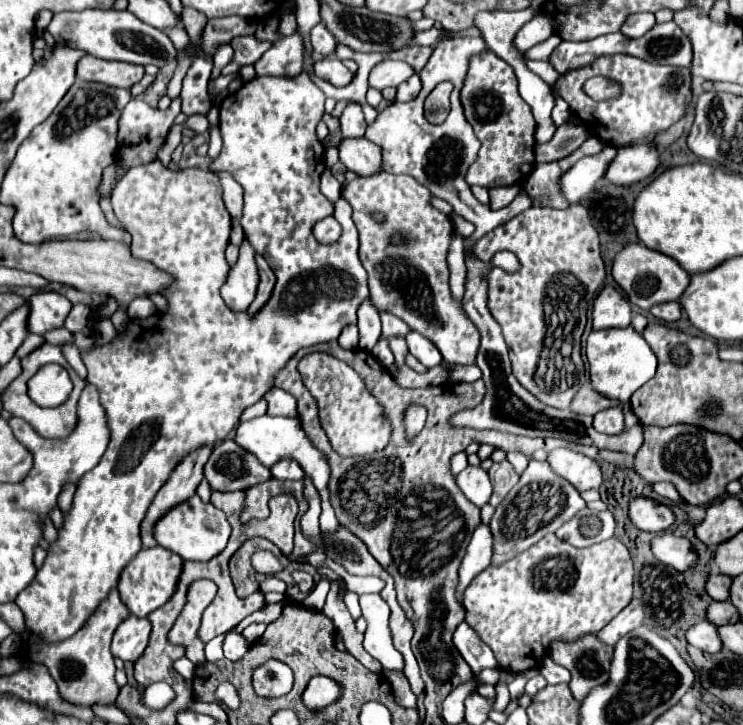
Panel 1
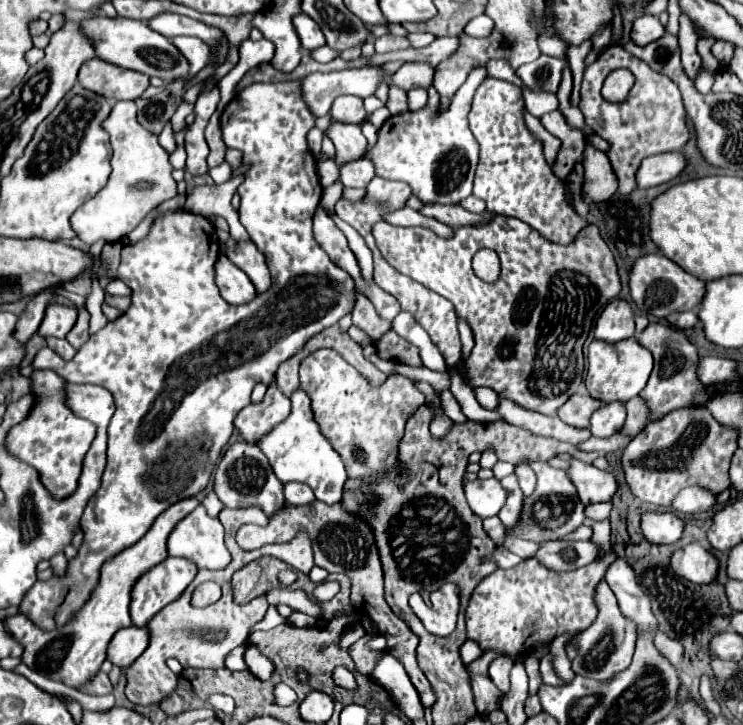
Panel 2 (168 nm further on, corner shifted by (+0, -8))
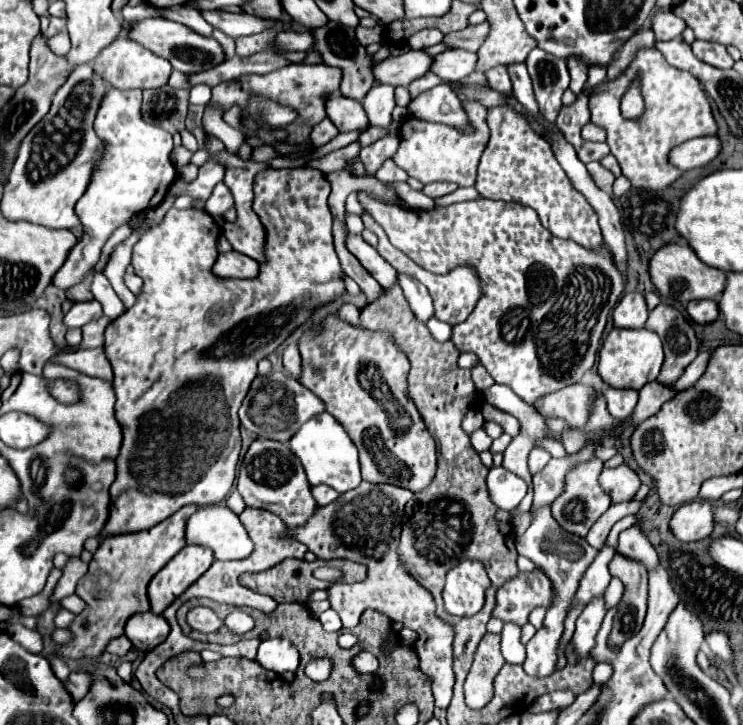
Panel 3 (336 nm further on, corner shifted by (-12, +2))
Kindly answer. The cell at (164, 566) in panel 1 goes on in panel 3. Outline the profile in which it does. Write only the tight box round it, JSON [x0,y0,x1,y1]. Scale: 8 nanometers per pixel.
[148,546,214,614]

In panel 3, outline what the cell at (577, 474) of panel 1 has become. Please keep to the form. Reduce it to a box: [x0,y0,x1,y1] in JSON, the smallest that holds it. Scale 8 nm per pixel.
[600,464,640,502]

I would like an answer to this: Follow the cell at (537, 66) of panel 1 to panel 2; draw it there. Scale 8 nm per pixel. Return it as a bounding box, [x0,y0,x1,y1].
[522,86,558,118]

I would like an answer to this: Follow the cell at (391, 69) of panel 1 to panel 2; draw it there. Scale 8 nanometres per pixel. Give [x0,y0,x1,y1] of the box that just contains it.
[392,62,436,90]

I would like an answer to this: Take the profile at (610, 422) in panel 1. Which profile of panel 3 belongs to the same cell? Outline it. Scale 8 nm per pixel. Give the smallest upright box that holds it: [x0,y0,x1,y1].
[602,388,638,420]

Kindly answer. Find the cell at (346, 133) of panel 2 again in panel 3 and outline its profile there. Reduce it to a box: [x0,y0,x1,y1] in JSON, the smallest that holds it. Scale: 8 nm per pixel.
[326,94,370,132]

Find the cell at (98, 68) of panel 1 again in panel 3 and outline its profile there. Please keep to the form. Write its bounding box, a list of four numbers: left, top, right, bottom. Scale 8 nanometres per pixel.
[94,36,172,90]

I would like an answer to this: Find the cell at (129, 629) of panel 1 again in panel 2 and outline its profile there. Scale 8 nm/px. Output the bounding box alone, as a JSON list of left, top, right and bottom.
[108,626,150,668]

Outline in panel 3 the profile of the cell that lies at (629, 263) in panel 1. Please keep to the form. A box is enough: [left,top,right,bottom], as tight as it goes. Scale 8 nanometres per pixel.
[650,244,726,304]

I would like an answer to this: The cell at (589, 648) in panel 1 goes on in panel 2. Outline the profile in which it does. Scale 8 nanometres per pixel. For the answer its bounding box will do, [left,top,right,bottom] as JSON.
[572,580,636,680]

